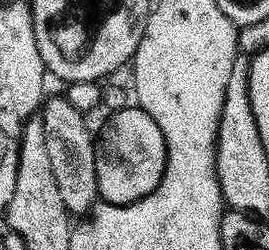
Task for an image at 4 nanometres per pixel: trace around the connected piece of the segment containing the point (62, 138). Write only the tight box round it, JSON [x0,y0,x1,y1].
[39,95,99,214]

